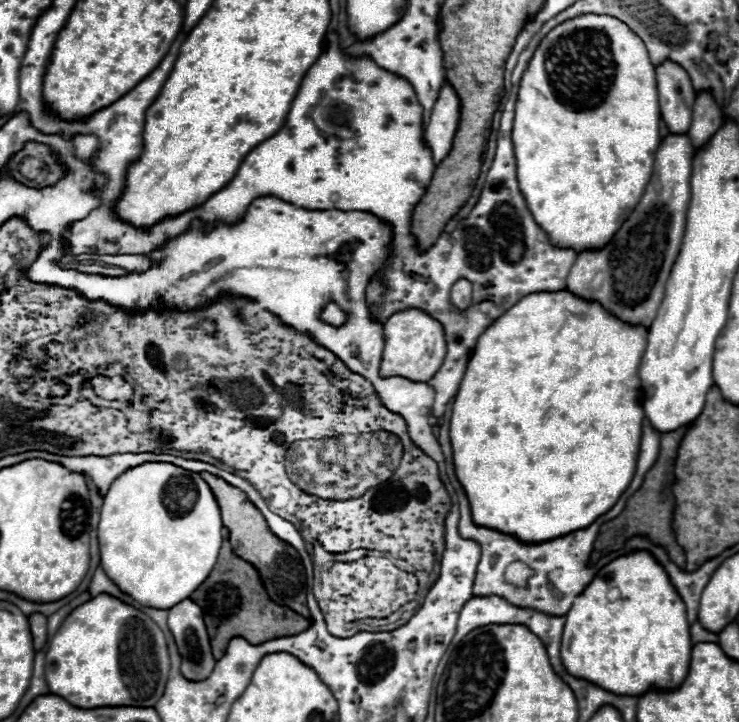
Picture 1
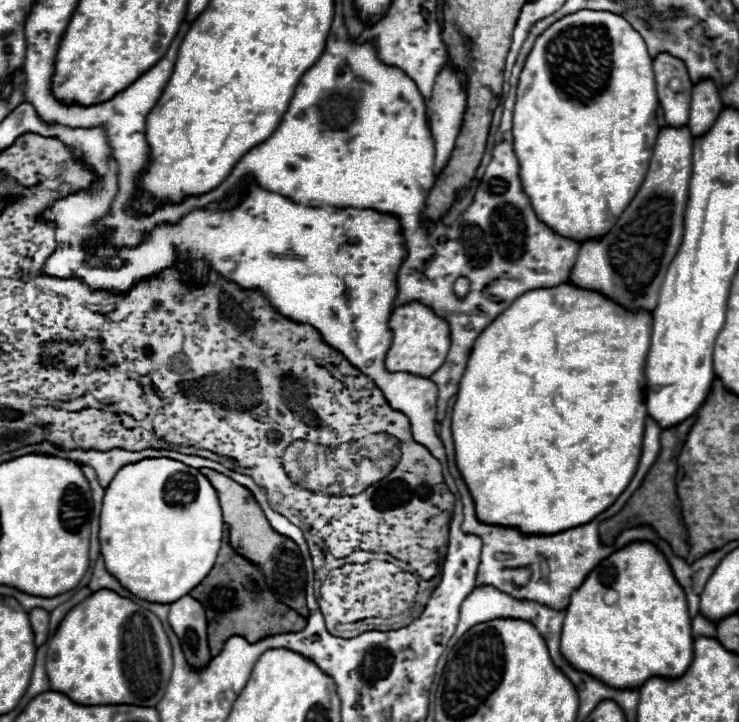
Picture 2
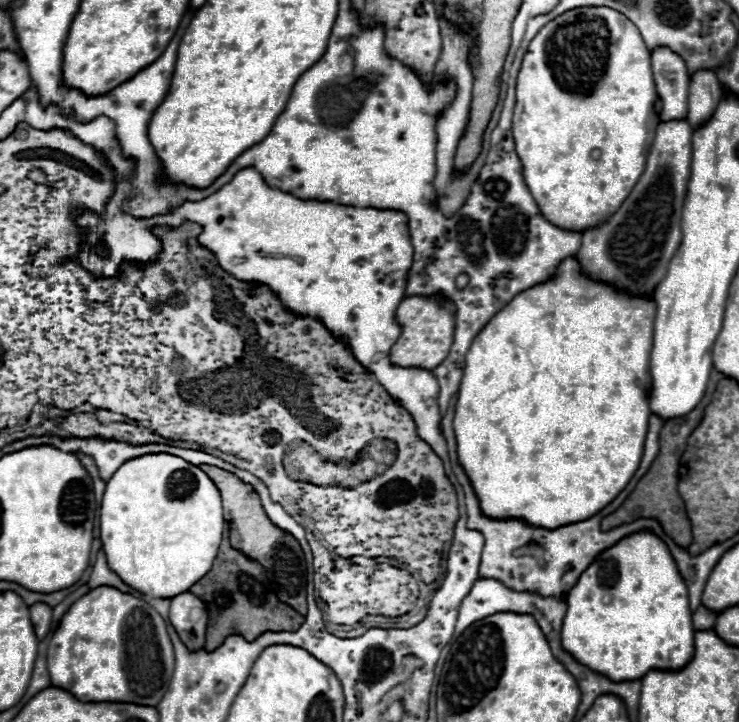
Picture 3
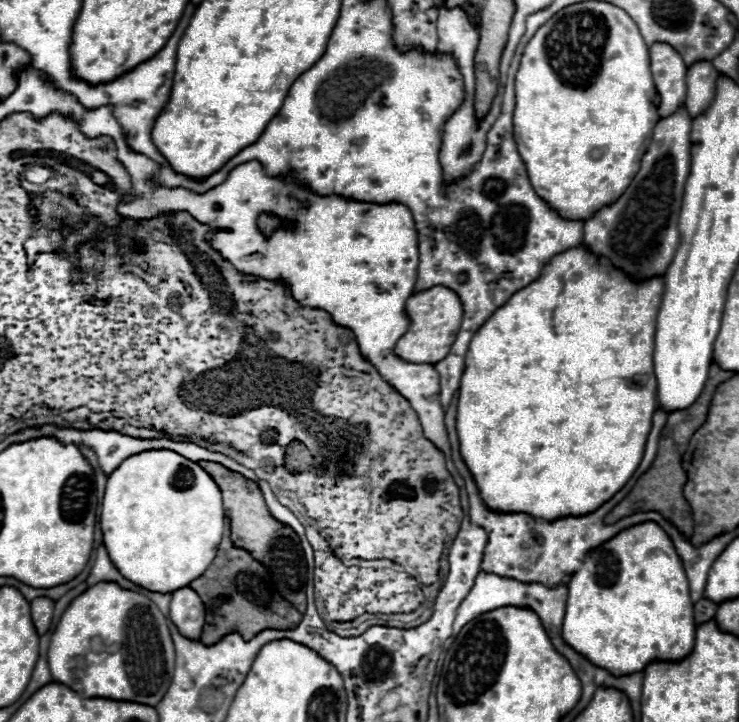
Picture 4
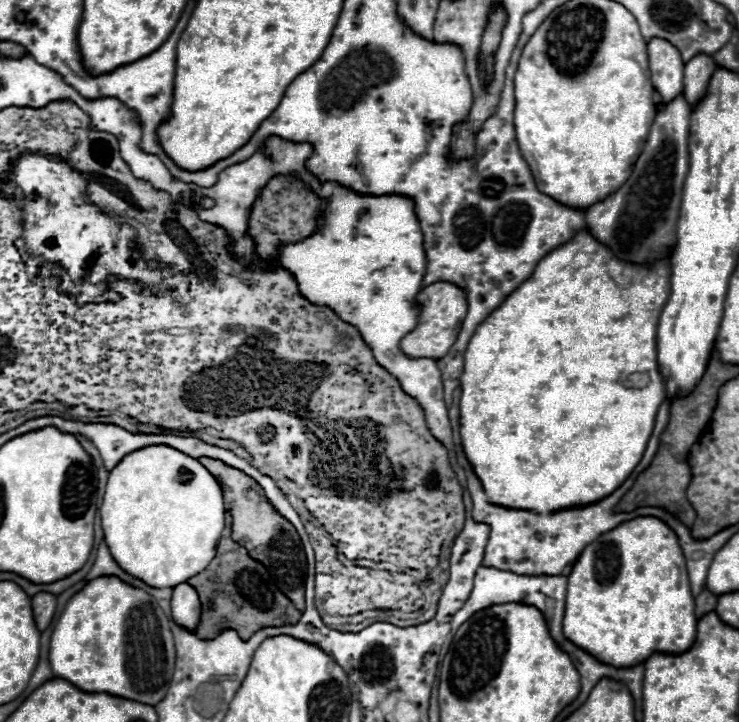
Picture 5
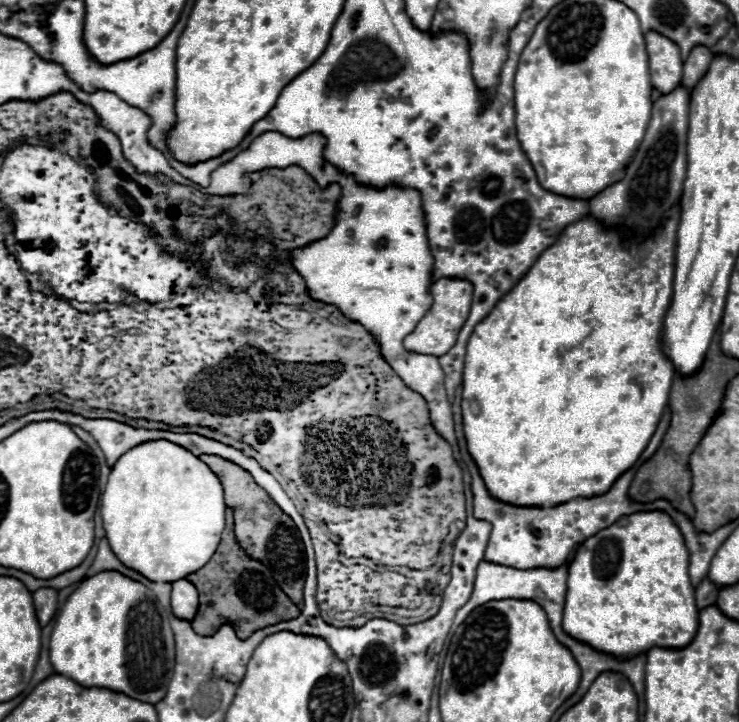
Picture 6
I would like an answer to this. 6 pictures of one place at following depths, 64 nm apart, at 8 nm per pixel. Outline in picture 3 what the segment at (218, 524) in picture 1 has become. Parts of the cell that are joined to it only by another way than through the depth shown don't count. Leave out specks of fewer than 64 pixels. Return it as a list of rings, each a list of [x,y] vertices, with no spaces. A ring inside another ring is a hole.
[[[144,454],[124,462],[106,482],[100,538],[108,566],[146,596],[172,598],[190,590],[216,558],[224,530],[222,498],[198,466],[174,454]]]

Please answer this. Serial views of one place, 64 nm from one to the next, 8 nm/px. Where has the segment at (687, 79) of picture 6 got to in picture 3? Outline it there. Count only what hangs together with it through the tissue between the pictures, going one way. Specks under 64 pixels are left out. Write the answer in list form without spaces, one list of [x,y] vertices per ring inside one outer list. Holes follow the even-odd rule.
[[[698,70],[690,76],[688,88],[688,122],[696,128],[712,116],[718,100],[722,96],[720,80],[712,70]]]

